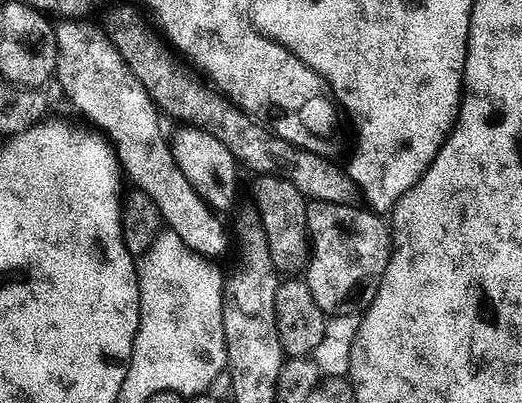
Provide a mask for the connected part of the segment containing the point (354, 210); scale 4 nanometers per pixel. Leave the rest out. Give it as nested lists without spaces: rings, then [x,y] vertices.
[[[318,199],[307,202],[307,229],[311,254],[303,278],[311,289],[311,297],[315,297],[319,309],[323,309],[326,316],[341,314],[356,316],[358,313],[364,313],[371,305],[371,301],[375,301],[381,278],[393,252],[390,224],[386,220],[384,223],[381,219],[384,218],[378,212],[365,205],[332,203]]]

